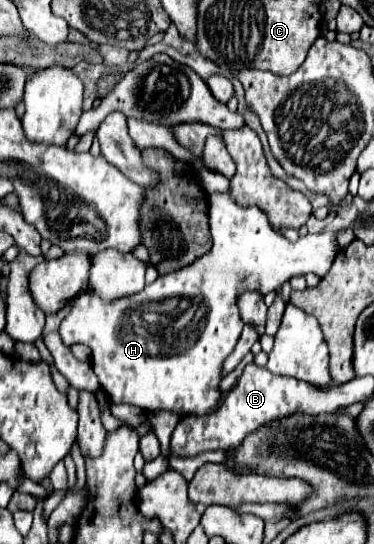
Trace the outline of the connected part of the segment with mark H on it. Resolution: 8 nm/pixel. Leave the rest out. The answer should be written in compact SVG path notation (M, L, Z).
M213 192L209 198L209 224L215 242L211 252L203 254L185 268L159 276L153 284L145 286L143 292L111 304L91 292L79 294L71 312L61 322L59 334L67 346L81 342L91 348L93 370L113 404L133 404L147 412L169 410L181 416L215 412L221 400L219 384L223 378L223 360L231 354L231 350L235 350L243 330L243 320L239 318L235 298L243 290L259 290L261 294L279 290L283 282L297 274L313 272L323 278L341 250L339 232L323 230L319 234L301 236L295 244L291 244L271 228L263 210L255 206L243 208L235 204L231 196L221 192Z

